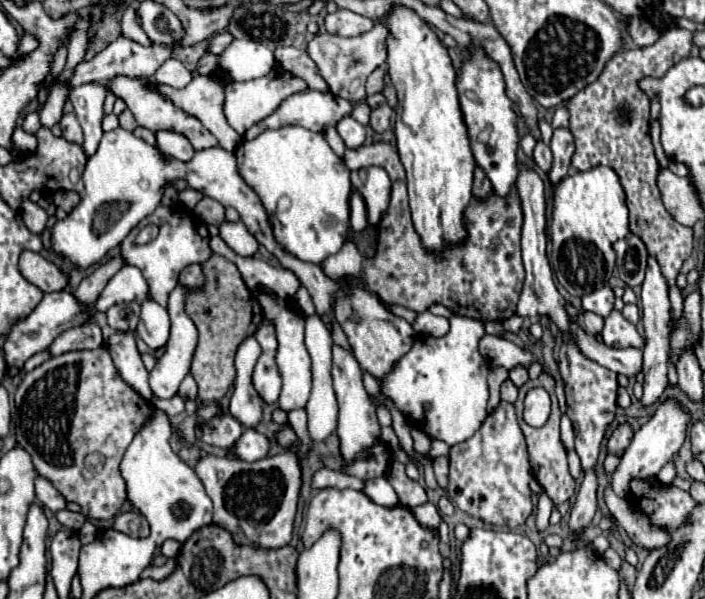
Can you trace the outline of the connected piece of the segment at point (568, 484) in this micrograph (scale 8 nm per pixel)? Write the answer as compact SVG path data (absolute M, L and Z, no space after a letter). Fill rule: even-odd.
M541 373L537 379L529 379L523 387L519 387L519 397L515 401L515 411L517 411L517 419L519 419L519 425L521 425L521 431L527 439L527 447L529 447L529 457L531 457L531 471L535 473L535 479L539 481L539 485L543 487L543 491L553 499L555 505L559 503L565 503L571 499L573 491L575 491L575 481L571 479L569 475L569 469L567 469L567 451L559 439L559 419L561 419L561 413L559 413L559 407L557 407L557 397L555 397L555 379L547 373ZM533 387L543 387L549 395L551 395L551 415L547 419L547 423L539 429L527 425L523 421L523 397L529 389Z

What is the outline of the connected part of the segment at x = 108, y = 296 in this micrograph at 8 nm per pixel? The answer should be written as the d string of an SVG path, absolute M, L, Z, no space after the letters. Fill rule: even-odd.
M125 265L105 285L99 299L93 305L93 311L105 313L109 307L113 307L117 303L129 303L129 301L143 303L147 297L149 297L149 285L147 285L145 277L141 275L141 271L133 265Z

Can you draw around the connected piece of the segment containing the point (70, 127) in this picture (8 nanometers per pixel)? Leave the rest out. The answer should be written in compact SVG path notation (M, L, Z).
M69 113L69 115L63 115L63 119L59 121L59 125L61 125L63 137L65 137L67 141L71 141L71 143L77 143L77 145L81 145L81 143L83 143L81 125L79 125L79 121L77 121L77 117L75 117L73 113Z

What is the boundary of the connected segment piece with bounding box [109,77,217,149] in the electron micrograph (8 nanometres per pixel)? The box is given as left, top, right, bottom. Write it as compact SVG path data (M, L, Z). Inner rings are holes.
M113 79L113 83L109 85L109 89L121 97L127 107L131 109L131 113L135 115L135 121L139 127L145 127L149 131L161 131L161 129L173 129L173 131L181 131L195 149L201 147L215 147L217 139L203 127L203 123L199 119L193 119L191 115L185 115L185 111L177 111L177 107L173 107L173 103L169 103L167 99L161 99L161 95L157 95L157 91L153 91L153 87L145 87L147 81L143 79Z

